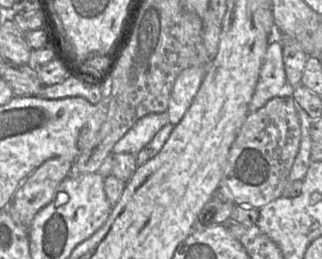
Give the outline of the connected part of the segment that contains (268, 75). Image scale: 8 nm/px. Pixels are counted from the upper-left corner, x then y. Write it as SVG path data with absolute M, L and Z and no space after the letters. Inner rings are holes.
M277 40L270 41L255 92L249 104L249 113L257 111L274 97L293 96L293 89L285 73L283 46Z

